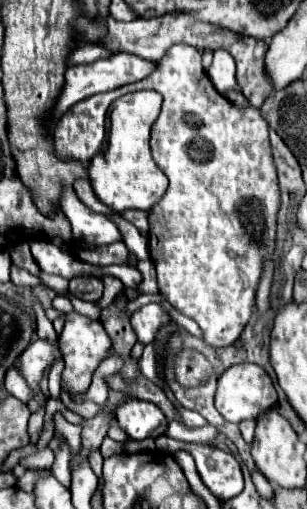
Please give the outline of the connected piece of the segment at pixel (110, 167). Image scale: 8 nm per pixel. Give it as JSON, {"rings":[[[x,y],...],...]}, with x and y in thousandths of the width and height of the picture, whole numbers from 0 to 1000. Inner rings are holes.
{"rings":[[[446,179],[368,198],[355,214],[355,269],[342,289],[296,312],[283,340],[309,387],[355,411],[394,418],[414,411],[485,415],[544,371],[544,348],[511,328],[485,293],[485,261],[524,214],[524,187],[505,179]]]}

